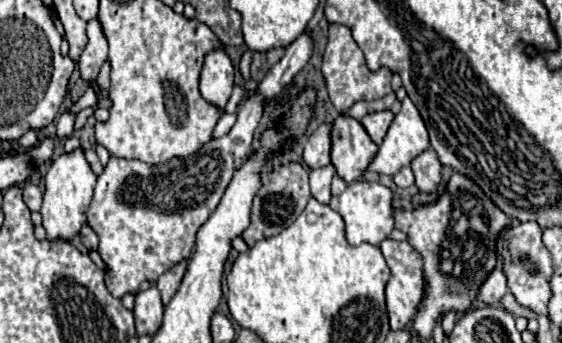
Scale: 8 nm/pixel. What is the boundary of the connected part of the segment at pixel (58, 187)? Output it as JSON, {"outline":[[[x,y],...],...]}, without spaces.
{"outline":[[[76,149],[74,153],[60,155],[46,175],[46,191],[44,191],[44,203],[42,203],[42,225],[46,229],[48,241],[70,241],[80,233],[80,227],[86,223],[86,211],[92,201],[96,185],[96,175],[92,173],[88,161],[84,159],[84,151]]]}

